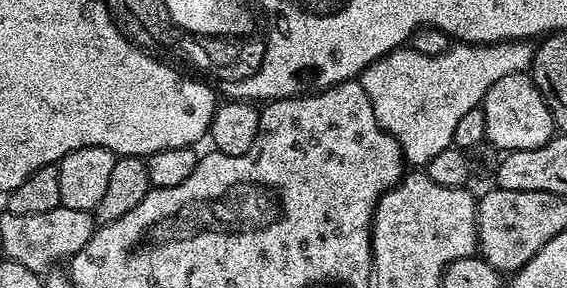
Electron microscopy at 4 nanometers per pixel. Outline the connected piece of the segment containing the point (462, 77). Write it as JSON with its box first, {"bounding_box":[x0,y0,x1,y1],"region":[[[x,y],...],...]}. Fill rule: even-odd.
{"bounding_box":[357,39,535,168],"region":[[[510,39],[507,43],[461,43],[456,42],[451,45],[447,51],[440,55],[426,56],[425,53],[419,53],[410,45],[399,47],[395,51],[391,51],[388,55],[381,56],[377,61],[373,61],[363,70],[362,75],[358,76],[357,82],[363,86],[365,93],[369,97],[369,105],[373,105],[373,113],[377,117],[377,121],[383,128],[394,137],[401,150],[403,150],[403,158],[412,168],[426,168],[429,161],[433,161],[433,157],[437,157],[437,153],[441,153],[441,149],[450,147],[453,144],[453,129],[457,129],[459,118],[465,113],[469,113],[469,109],[480,106],[485,97],[485,93],[489,93],[489,89],[497,81],[501,81],[501,77],[509,77],[513,73],[524,73],[531,66],[531,58],[535,55],[535,47],[530,42],[522,39]]]}

